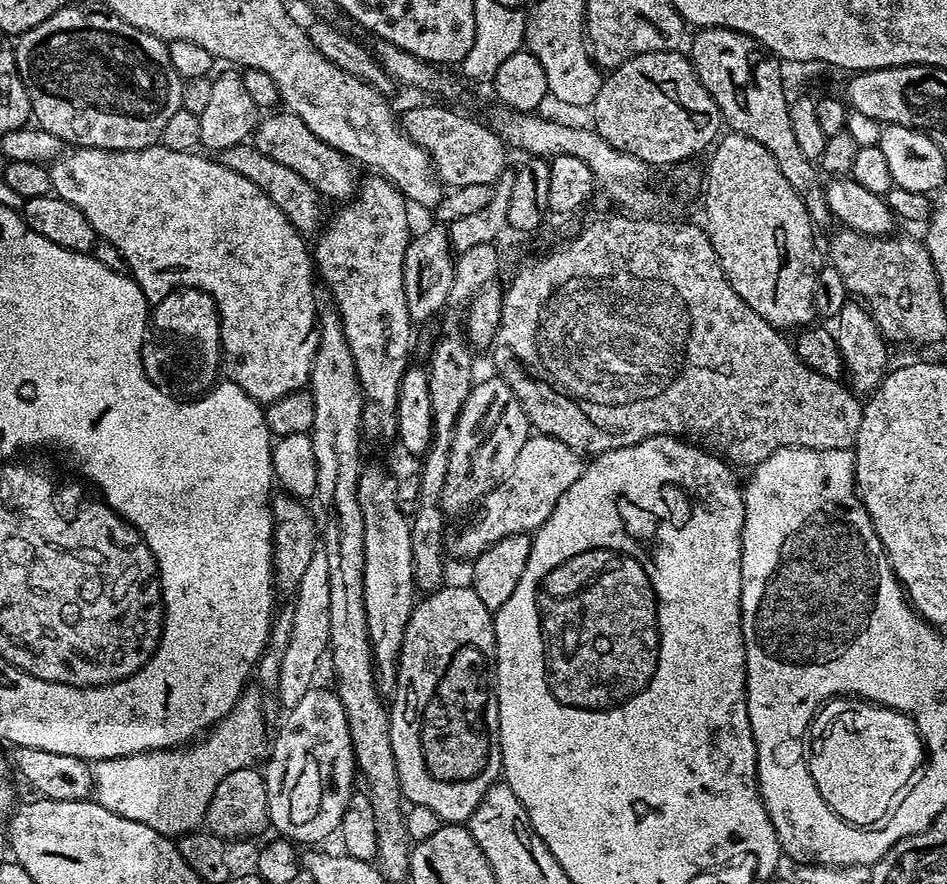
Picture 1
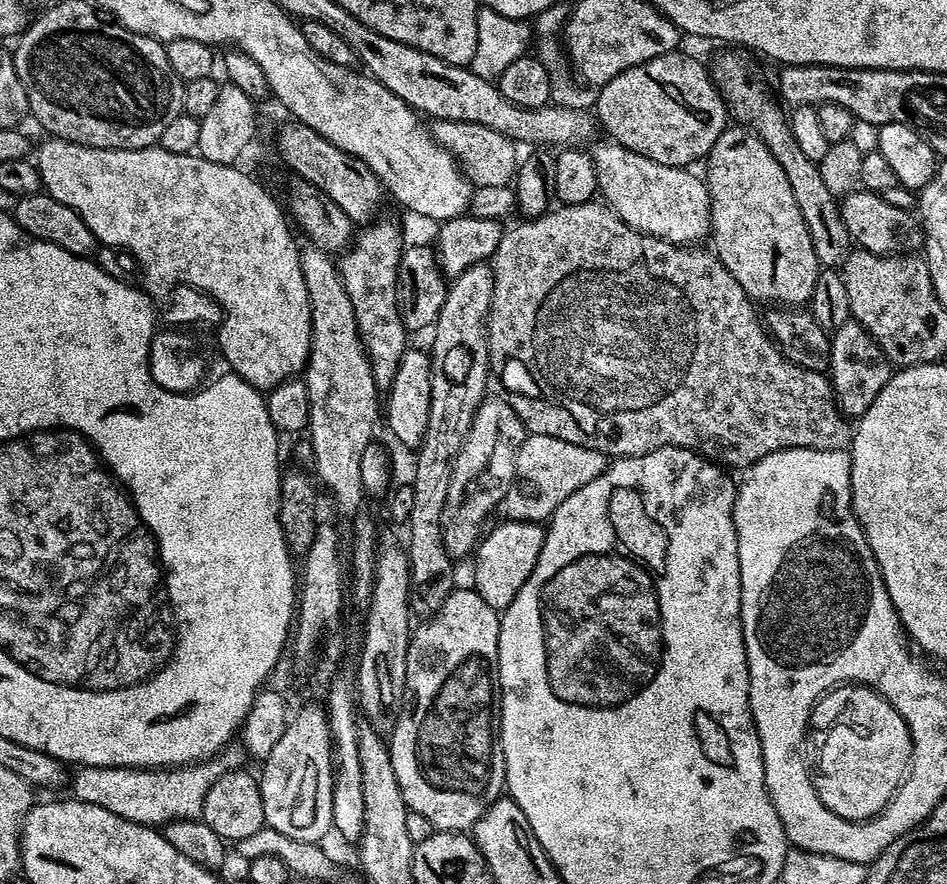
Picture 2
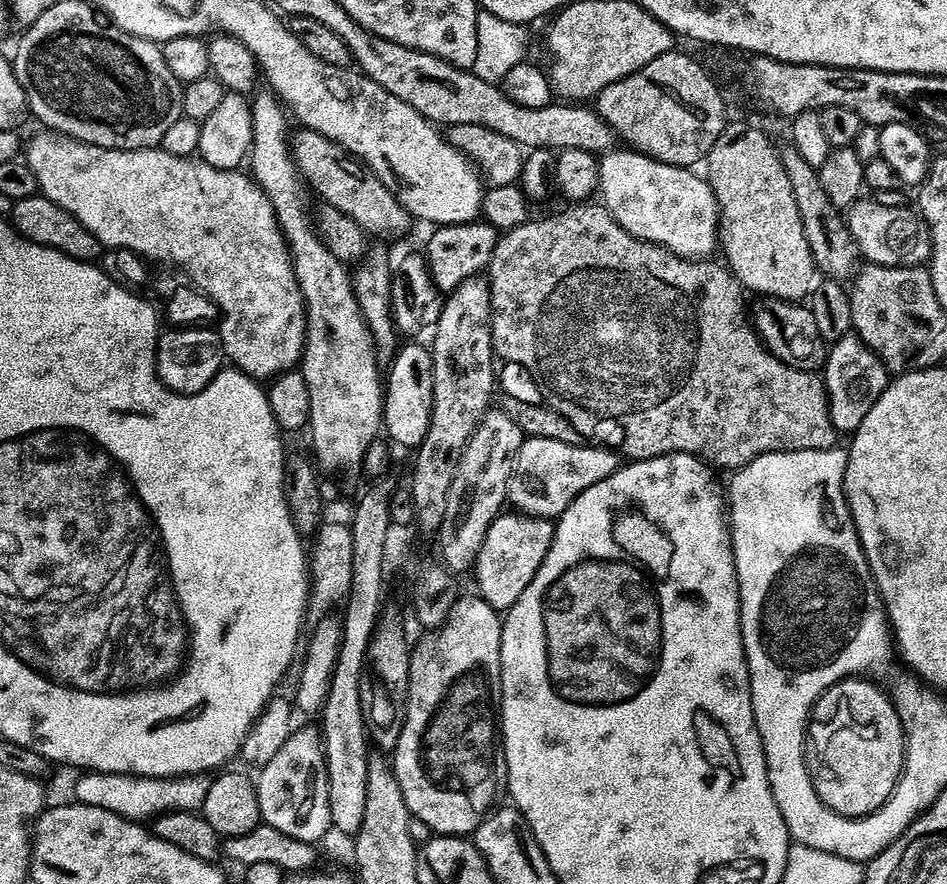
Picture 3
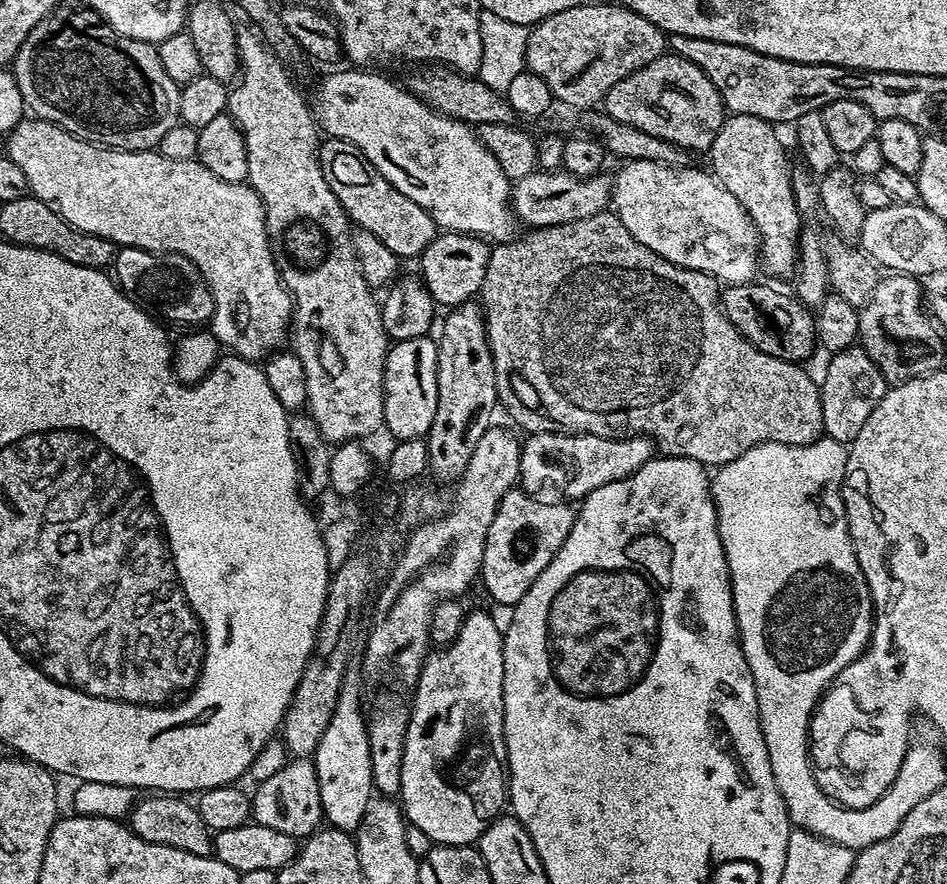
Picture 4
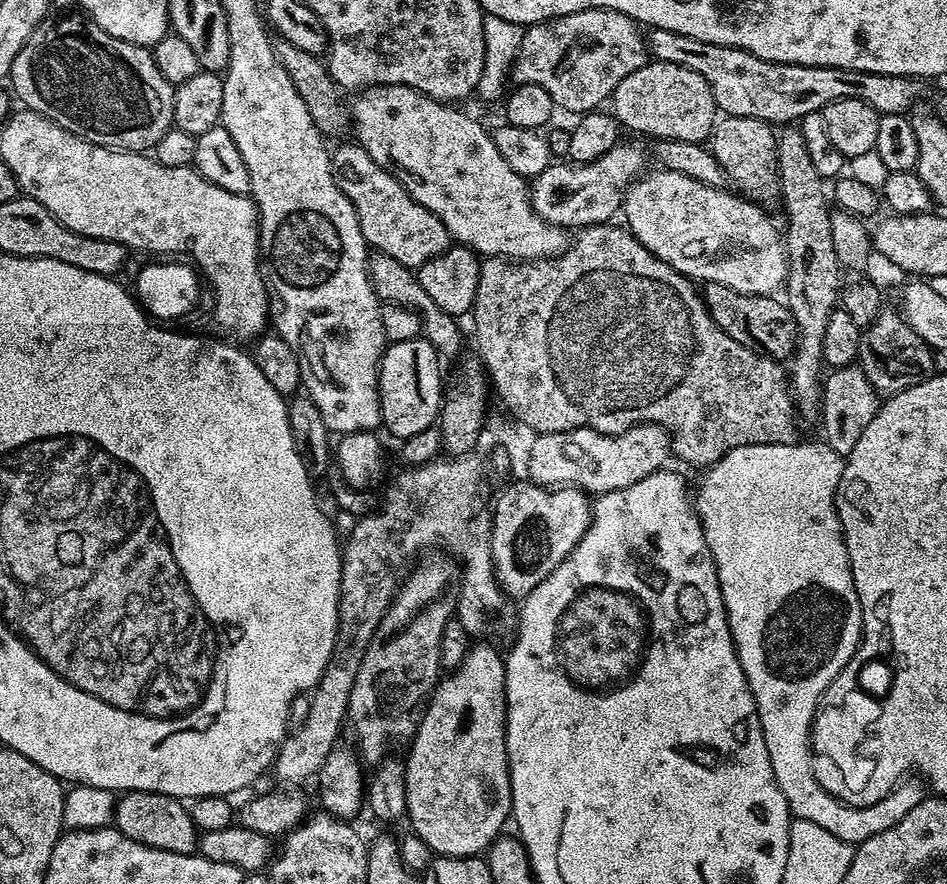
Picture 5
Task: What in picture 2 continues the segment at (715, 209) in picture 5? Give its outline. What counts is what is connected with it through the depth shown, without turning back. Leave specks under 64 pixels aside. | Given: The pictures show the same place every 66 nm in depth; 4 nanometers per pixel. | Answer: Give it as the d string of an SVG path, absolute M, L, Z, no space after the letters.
M604 138L601 144L595 144L591 145L593 148L590 148L590 155L594 162L599 195L603 203L615 212L616 217L626 222L626 226L645 232L647 236L656 236L659 240L668 240L681 246L695 245L703 236L705 239L709 235L712 226L712 203L708 197L708 185L701 177L699 180L688 168L662 166L662 162L654 162L608 138Z

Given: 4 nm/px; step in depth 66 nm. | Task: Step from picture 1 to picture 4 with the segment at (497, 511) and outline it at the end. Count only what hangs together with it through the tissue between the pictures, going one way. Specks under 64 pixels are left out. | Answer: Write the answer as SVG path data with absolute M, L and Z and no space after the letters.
M534 432L520 446L520 478L519 487L527 496L544 500L547 504L583 501L585 496L598 490L598 486L606 486L615 480L634 474L646 461L653 459L654 445L651 440L642 436L633 436L626 440L607 440L597 436L566 436L563 432Z

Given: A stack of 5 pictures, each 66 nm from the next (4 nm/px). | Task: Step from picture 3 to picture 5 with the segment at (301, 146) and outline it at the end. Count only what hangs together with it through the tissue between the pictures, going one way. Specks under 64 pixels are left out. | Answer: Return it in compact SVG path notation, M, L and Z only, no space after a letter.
M359 143L344 144L335 149L332 156L332 177L336 179L338 190L350 198L358 214L360 229L369 249L390 254L402 266L419 270L427 260L442 254L450 246L450 237L446 226L426 206L422 206L400 185L393 176Z

